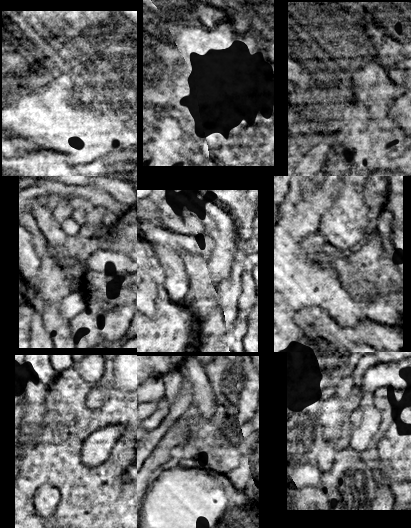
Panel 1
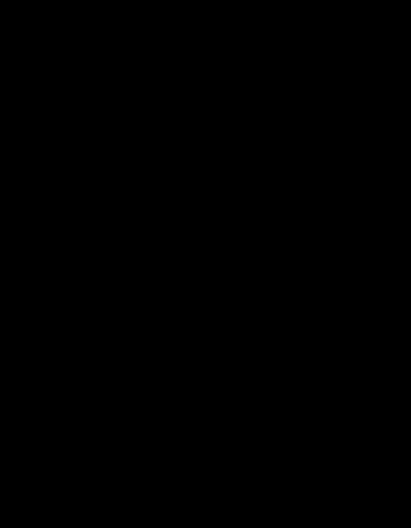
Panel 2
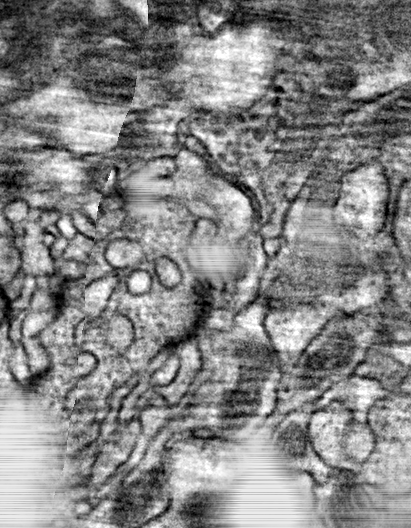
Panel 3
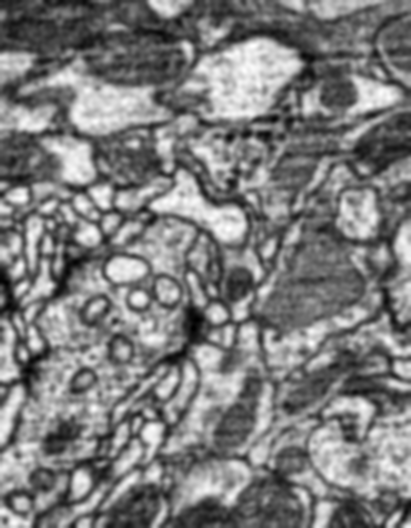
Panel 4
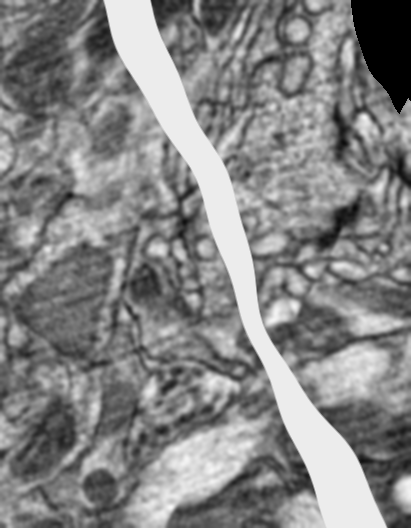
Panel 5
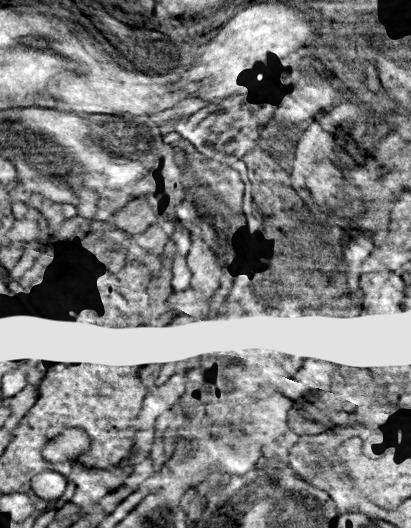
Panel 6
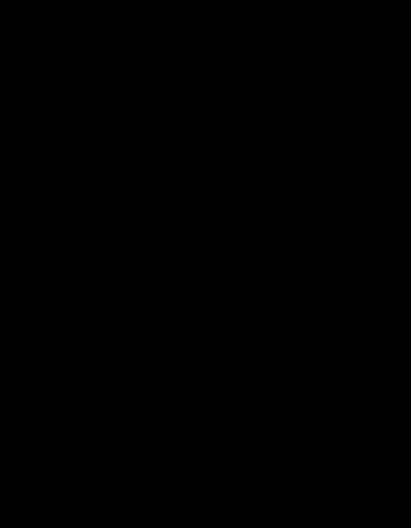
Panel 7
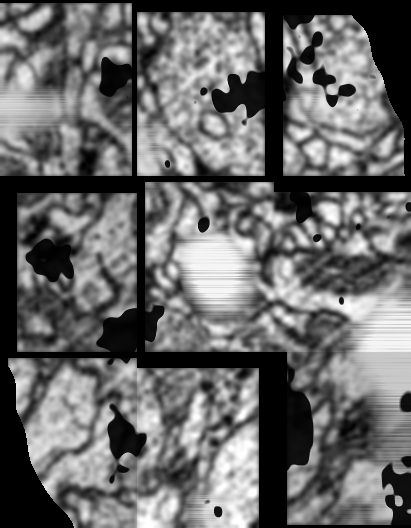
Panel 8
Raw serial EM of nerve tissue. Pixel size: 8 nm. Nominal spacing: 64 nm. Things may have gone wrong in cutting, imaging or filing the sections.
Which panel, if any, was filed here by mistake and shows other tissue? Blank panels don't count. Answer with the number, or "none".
none

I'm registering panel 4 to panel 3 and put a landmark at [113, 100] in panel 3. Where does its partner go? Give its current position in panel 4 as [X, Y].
[115, 83]

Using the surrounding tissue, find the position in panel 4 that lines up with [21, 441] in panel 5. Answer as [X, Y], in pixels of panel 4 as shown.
[409, 156]

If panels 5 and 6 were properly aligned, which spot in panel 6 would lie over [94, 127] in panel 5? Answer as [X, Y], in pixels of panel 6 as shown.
[259, 449]

